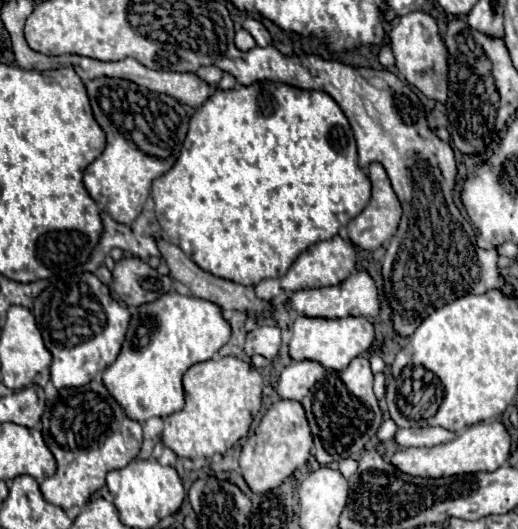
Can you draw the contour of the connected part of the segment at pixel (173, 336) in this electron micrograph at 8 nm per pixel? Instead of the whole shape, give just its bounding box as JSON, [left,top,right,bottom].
[102,292,230,422]

